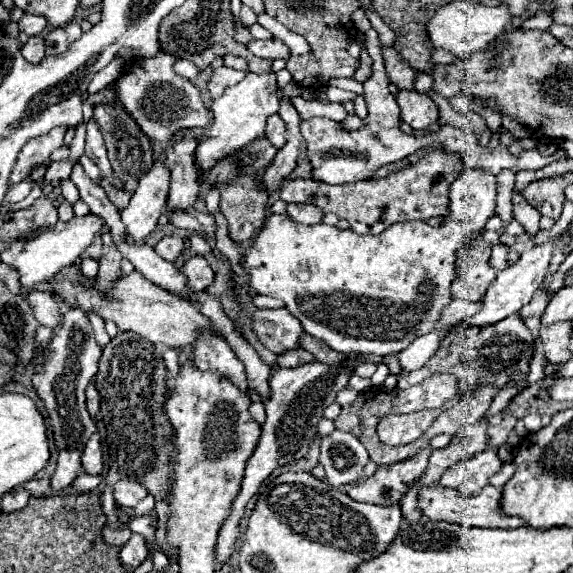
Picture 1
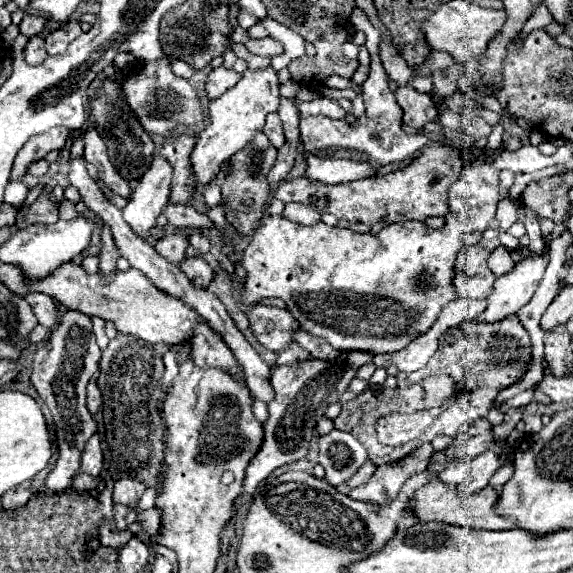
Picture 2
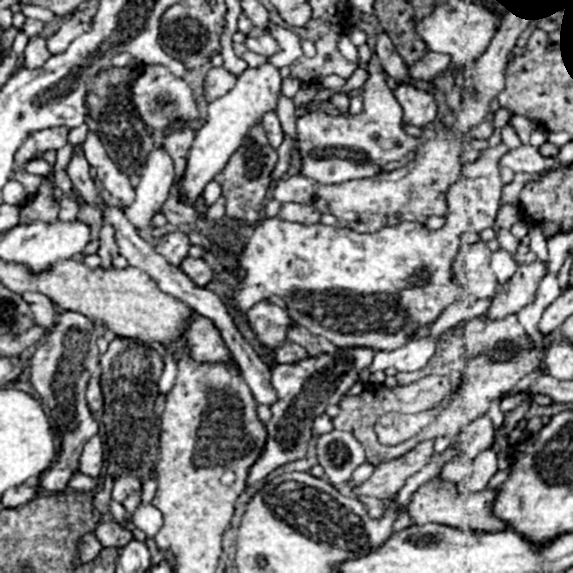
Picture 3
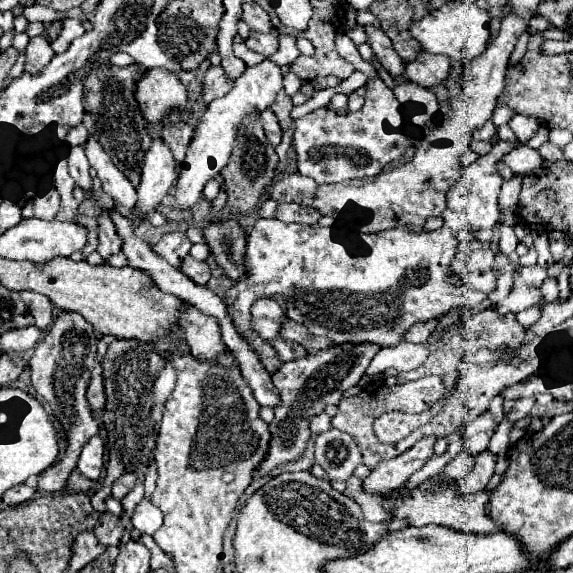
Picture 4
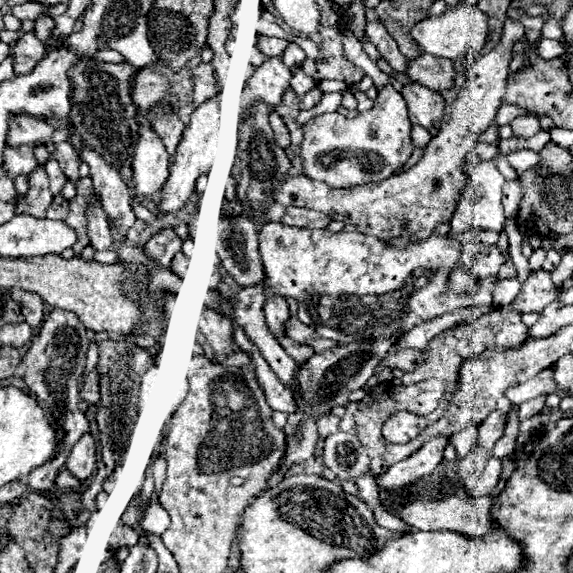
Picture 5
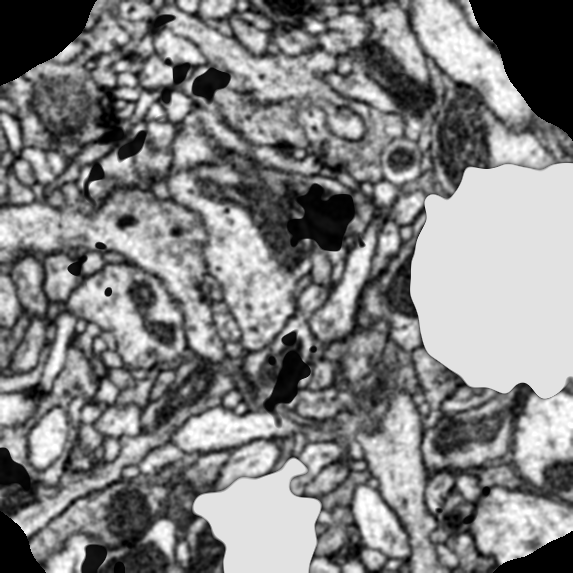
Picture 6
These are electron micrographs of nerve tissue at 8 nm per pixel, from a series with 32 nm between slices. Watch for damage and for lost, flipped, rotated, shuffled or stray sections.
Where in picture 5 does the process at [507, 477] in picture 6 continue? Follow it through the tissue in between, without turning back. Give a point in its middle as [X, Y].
[2, 368]

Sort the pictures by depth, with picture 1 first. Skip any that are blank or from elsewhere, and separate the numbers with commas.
1, 2, 3, 4, 5, 6

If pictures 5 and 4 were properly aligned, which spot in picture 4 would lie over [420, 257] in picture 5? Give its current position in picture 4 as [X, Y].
[411, 254]

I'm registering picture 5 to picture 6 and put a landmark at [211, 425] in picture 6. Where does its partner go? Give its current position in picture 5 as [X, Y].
[203, 147]

